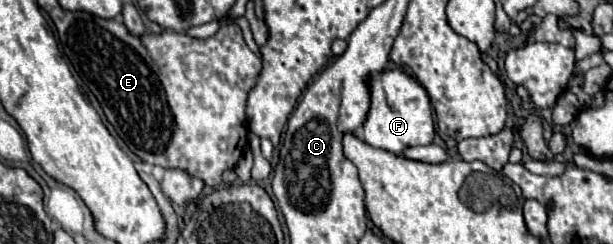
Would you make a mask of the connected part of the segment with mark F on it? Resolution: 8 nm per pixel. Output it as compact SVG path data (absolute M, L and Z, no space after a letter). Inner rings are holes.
M401 69L371 75L371 109L363 125L363 141L389 153L403 153L407 147L433 143L433 137L435 123L427 91Z

